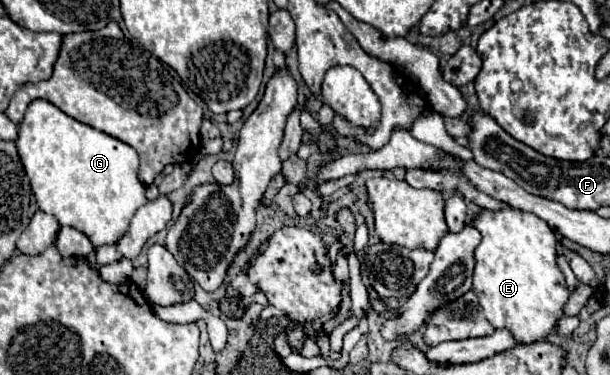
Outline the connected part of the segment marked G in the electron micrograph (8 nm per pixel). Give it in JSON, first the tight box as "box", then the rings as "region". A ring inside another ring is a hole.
{"box":[16,100,148,248],"region":[[[34,100],[28,106],[16,146],[40,210],[52,214],[60,226],[72,226],[86,234],[94,248],[122,238],[136,210],[148,202],[146,188],[138,180],[138,152],[130,144],[70,118],[46,100]]]}

